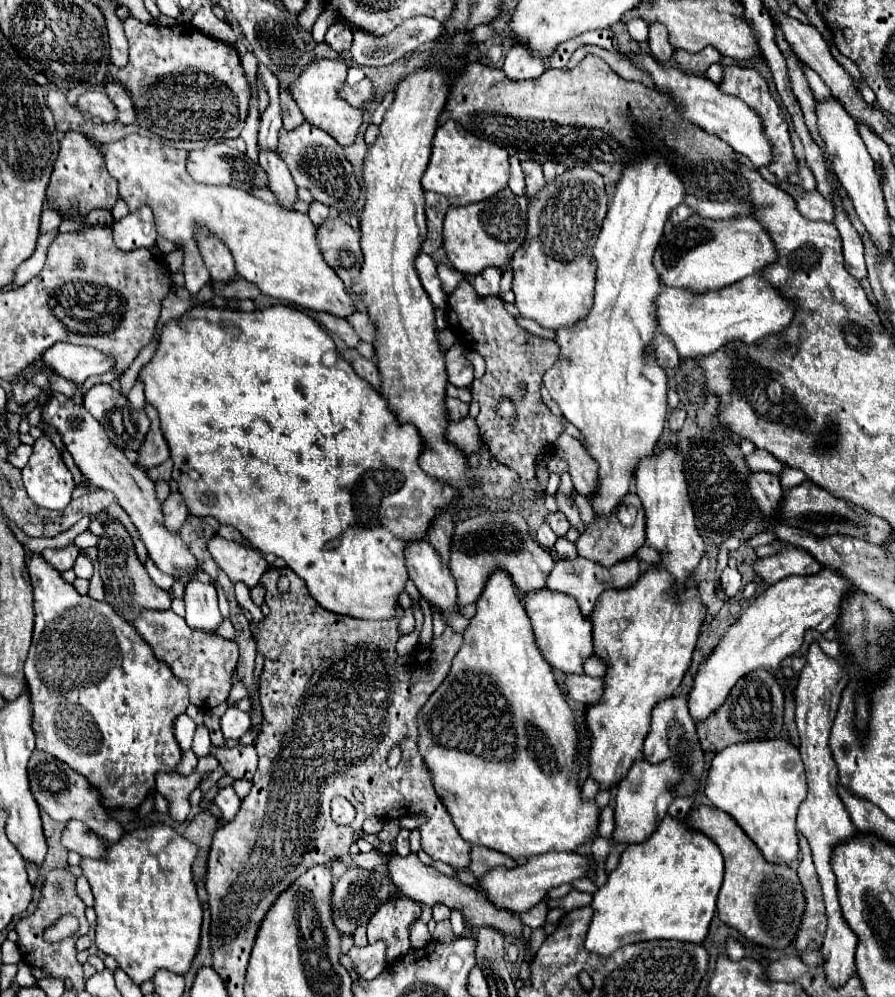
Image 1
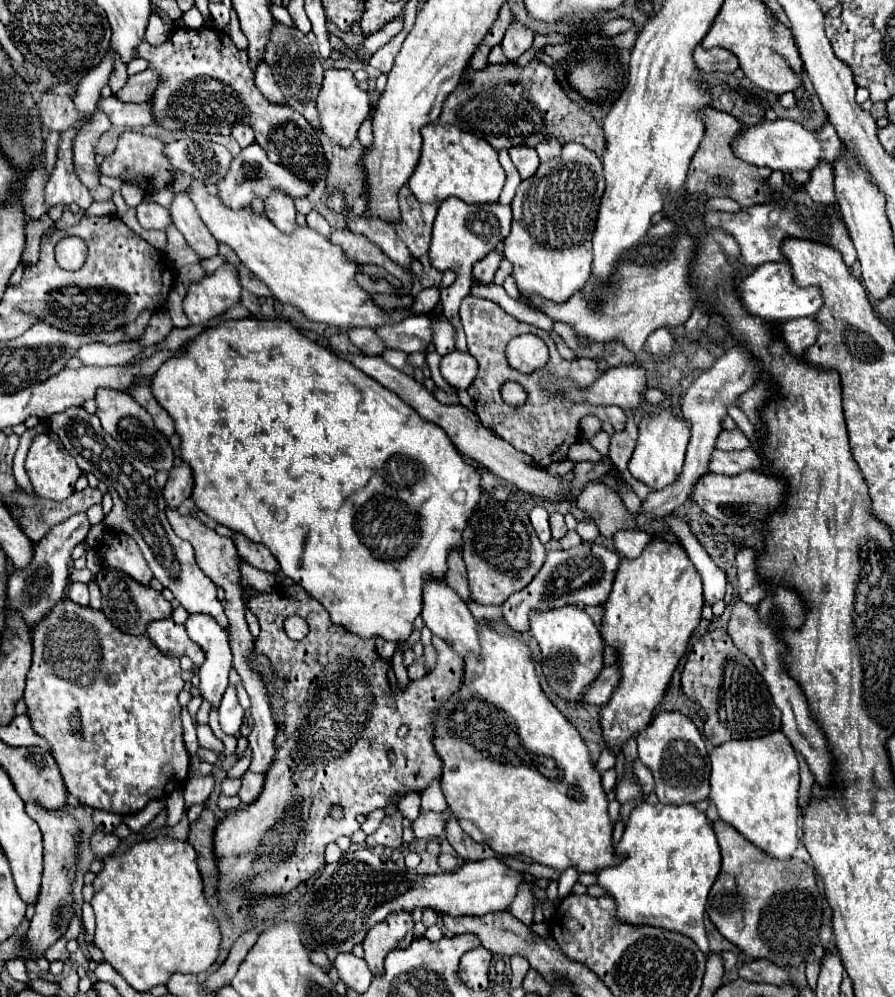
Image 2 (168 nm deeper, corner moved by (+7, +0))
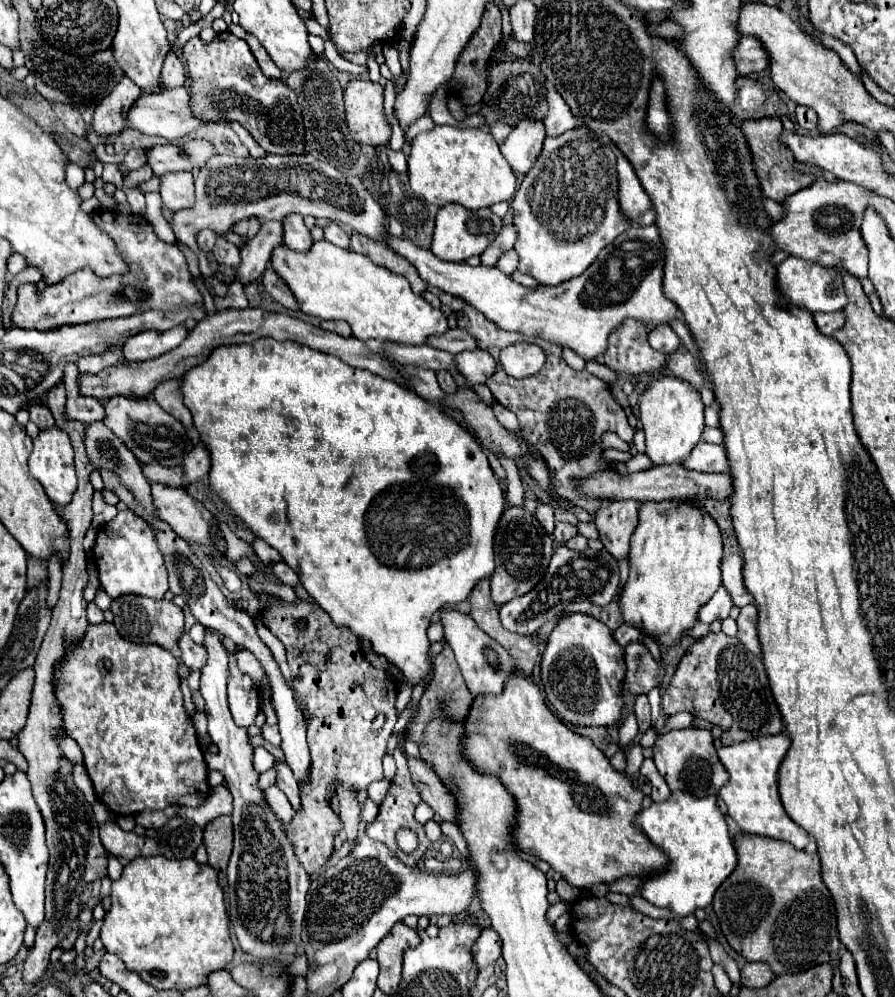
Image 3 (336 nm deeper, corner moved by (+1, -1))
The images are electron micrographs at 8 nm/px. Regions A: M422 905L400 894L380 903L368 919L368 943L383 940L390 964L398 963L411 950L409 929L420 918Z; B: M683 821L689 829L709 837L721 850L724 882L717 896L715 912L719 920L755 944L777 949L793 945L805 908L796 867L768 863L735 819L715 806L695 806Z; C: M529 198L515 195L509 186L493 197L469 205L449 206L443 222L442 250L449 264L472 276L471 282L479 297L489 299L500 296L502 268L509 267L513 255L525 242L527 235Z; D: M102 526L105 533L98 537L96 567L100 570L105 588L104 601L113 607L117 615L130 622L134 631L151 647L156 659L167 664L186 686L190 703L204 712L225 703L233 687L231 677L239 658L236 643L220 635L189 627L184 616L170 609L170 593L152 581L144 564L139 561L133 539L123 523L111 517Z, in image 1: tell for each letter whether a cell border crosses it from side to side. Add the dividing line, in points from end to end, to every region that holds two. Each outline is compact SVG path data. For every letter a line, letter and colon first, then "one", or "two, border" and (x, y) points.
A: one
B: one
C: two, border (501, 270), (494, 266), (489, 266), (472, 276)
D: two, border (169, 609), (144, 608), (129, 621)

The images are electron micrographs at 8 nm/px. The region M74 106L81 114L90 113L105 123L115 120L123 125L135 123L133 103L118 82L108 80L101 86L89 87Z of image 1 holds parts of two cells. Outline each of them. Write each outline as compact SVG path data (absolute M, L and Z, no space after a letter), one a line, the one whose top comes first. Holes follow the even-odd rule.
M106 81L100 86L102 91L113 102L116 110L116 121L123 125L135 123L135 115L133 115L133 103L130 102L129 95L122 90L122 86L118 82Z
M100 86L89 87L82 95L79 95L74 106L81 114L90 113L101 118L102 122L110 123L116 120L115 106Z

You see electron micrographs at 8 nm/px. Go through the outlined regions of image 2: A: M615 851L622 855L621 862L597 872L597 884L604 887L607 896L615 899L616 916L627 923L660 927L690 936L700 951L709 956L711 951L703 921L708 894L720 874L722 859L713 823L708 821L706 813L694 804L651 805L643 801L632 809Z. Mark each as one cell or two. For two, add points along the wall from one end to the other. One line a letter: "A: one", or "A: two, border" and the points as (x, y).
A: one

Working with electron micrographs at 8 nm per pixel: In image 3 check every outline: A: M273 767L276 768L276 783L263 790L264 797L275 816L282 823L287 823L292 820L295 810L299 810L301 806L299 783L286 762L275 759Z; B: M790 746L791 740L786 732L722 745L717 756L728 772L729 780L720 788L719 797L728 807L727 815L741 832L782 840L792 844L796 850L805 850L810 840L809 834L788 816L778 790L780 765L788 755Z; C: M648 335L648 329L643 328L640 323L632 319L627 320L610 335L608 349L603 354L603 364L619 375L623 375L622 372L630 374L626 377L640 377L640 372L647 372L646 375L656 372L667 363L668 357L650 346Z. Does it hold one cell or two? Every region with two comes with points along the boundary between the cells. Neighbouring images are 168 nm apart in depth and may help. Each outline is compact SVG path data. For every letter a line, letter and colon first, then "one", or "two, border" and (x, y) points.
A: two, border (275, 784), (285, 795), (294, 810)
B: one
C: one

